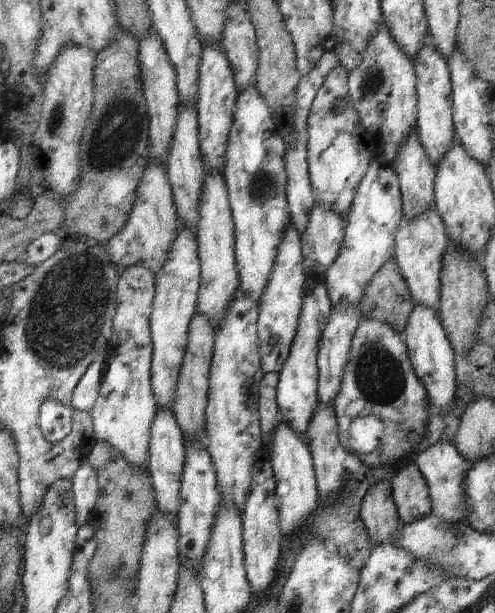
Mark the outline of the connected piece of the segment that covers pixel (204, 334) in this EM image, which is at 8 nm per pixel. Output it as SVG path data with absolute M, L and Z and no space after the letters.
M197 312L191 322L187 355L183 362L179 390L176 390L176 402L172 409L180 430L184 433L185 444L188 447L200 447L203 442L208 446L206 440L207 406L211 390L211 368L215 356L215 333L216 328L208 320L208 317Z

